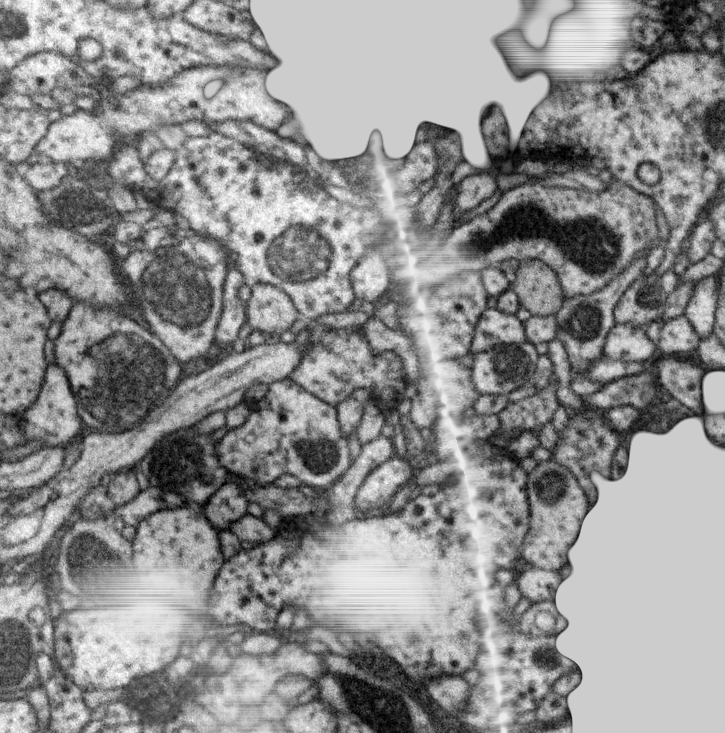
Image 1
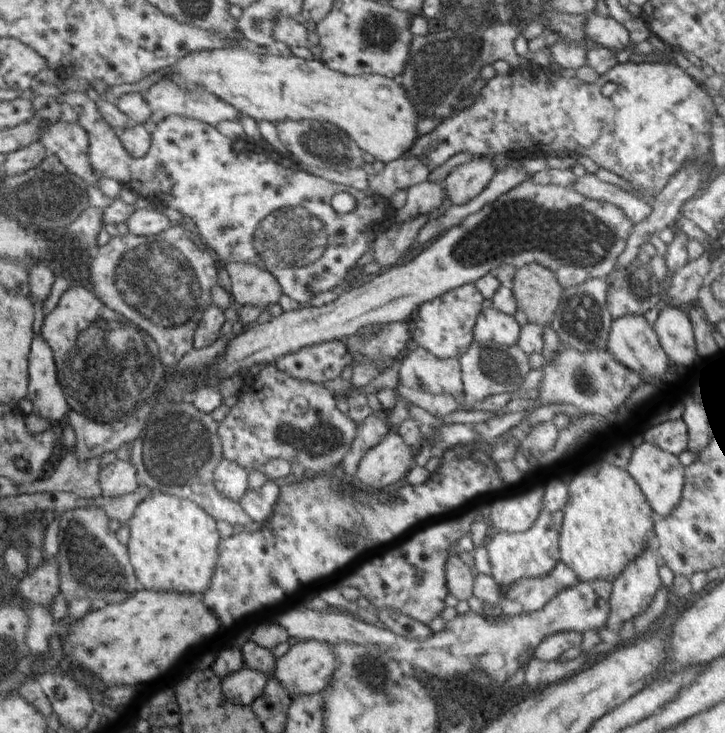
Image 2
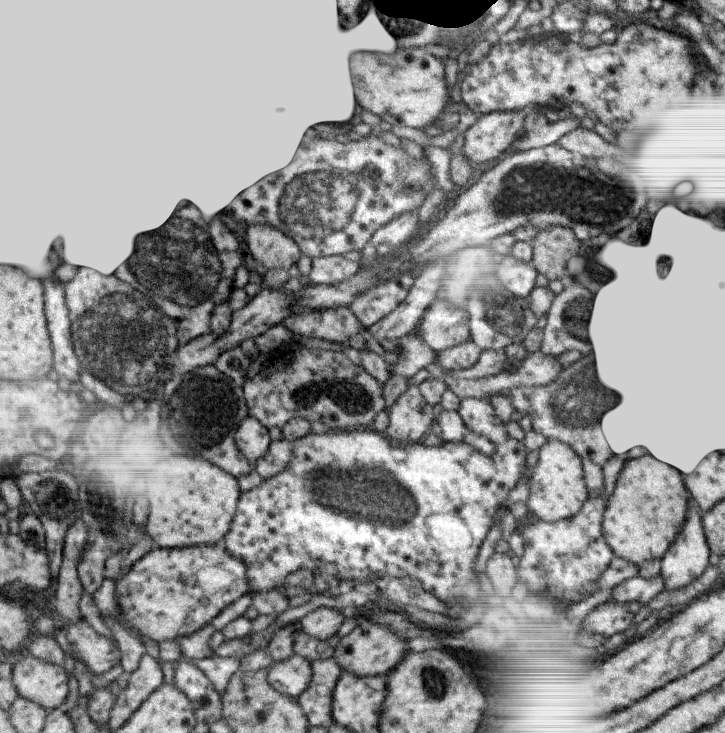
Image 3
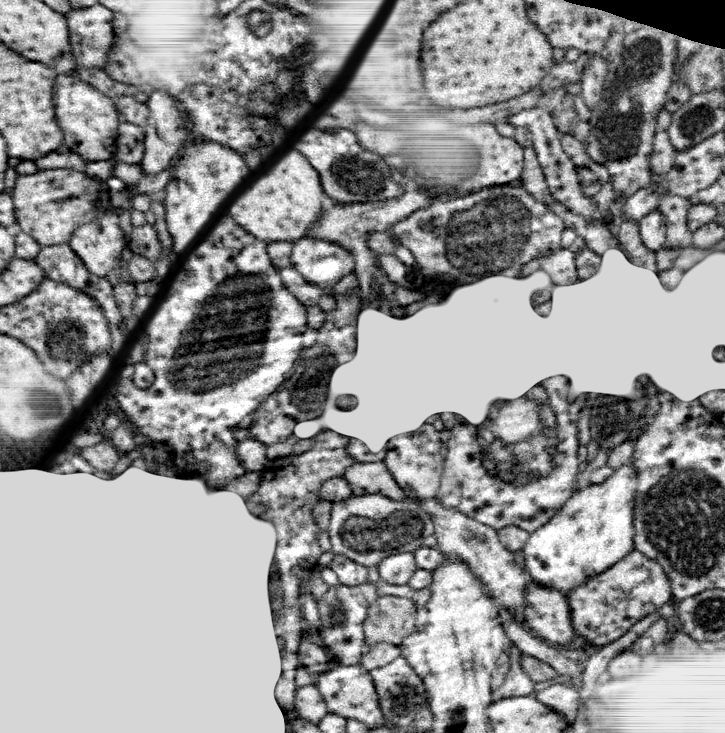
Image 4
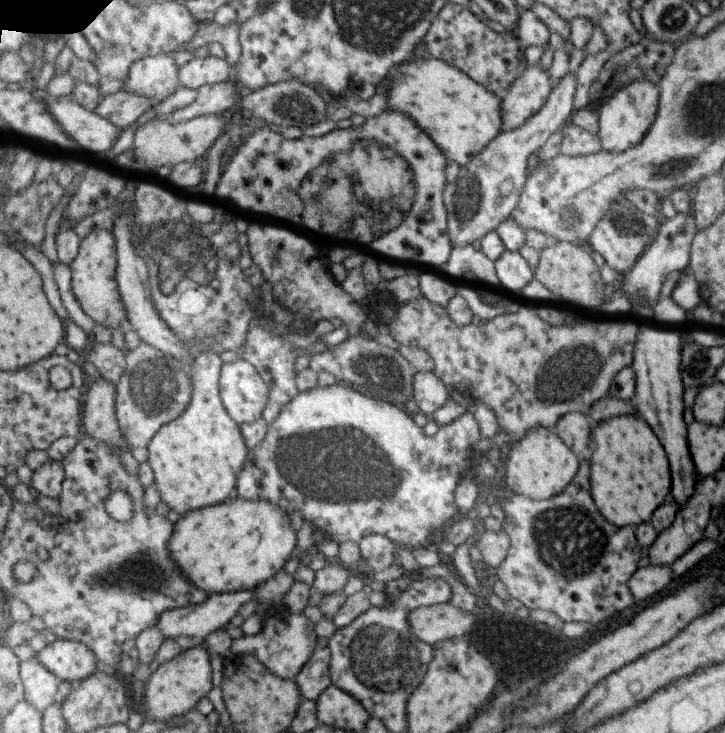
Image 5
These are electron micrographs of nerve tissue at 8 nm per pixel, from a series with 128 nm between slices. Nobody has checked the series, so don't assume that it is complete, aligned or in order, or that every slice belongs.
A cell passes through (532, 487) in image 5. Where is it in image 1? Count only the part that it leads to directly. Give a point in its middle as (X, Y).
(560, 512)

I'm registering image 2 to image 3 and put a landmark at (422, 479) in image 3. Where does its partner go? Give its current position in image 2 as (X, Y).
(404, 519)

